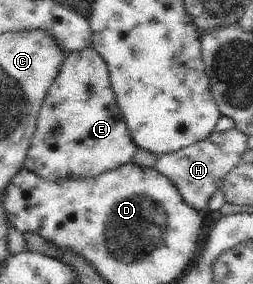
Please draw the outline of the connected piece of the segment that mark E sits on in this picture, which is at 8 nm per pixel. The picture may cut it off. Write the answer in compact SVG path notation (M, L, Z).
M93 46L68 54L39 110L24 168L55 183L93 179L131 162L138 148L117 105L105 59Z

